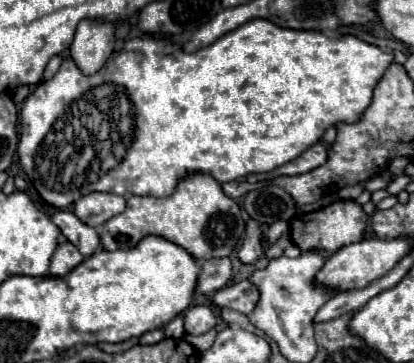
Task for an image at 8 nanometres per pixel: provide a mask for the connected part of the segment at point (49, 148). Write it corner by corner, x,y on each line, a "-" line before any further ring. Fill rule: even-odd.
253,19
241,27
237,27
235,31
223,35
221,39
217,39
213,45
199,49
197,53
183,53
179,49
179,45
175,43
167,43
167,41
157,41
153,37
143,37
143,43
137,45
137,39
133,41
133,49
127,51
123,49
121,53
113,55
105,67
95,73
85,77
77,65
71,59
65,59
59,67
59,71
55,73
53,79
39,83
37,89
25,99
23,107
21,107
21,139
19,139
19,161
23,171
29,175
33,187
39,191
39,195
53,207
69,207
73,205
77,199
81,199
87,193
93,191
107,191
107,193
117,193
117,195
155,195
155,197
167,197
171,195
179,181
185,179
187,175
193,173
209,173
215,177
219,183
225,181
235,181
237,177
245,177
249,173
265,173
271,171
279,165
285,165
289,161
293,161
293,157
299,157
305,149
309,149
311,145
319,143
325,129
331,125
337,125
341,121
349,123
349,121
357,121
357,117
361,117
361,109
365,109
365,105
369,105
369,97
373,97
373,85
377,85
377,81
381,81
381,73
385,73
385,69
389,69
389,65
393,63
393,55
385,53
383,49
379,49
377,45
365,43
355,35
345,35
341,39
329,39
325,37
321,31
297,31
297,29
281,29
271,21
265,19
-
87,117
109,117
113,131
119,131
121,143
125,145
125,157
121,163
117,163
113,169
103,169
99,167
99,155
93,149
85,151
87,143
75,143
75,133
73,131
87,131

